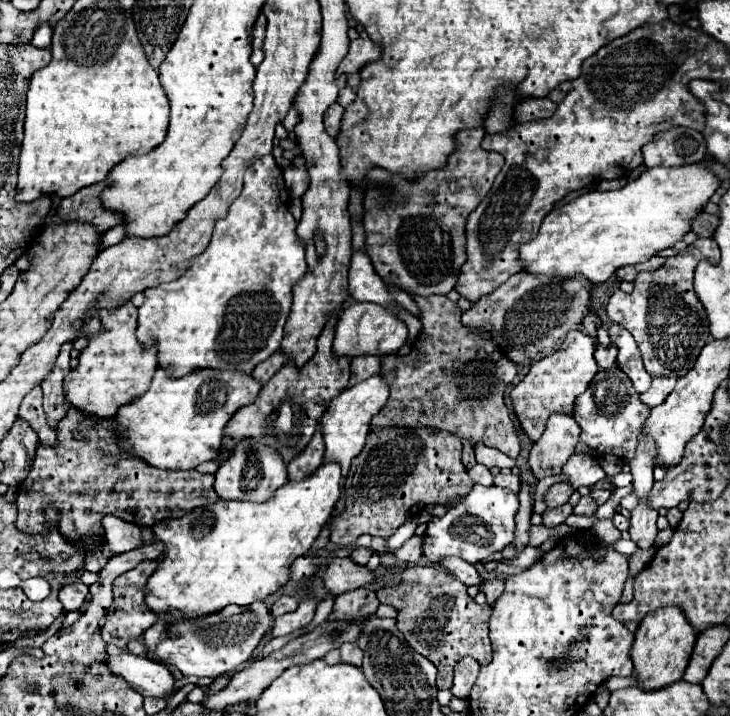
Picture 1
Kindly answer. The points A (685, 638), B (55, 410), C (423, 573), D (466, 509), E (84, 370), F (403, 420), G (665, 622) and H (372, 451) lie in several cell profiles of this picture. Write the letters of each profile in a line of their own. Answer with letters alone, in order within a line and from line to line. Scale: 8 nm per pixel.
A G
B
C
D
E
F
H

